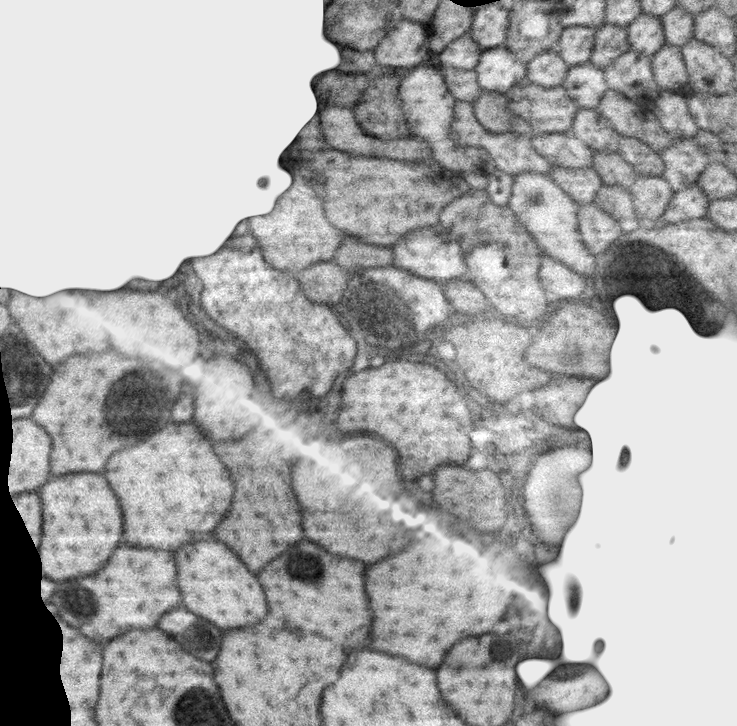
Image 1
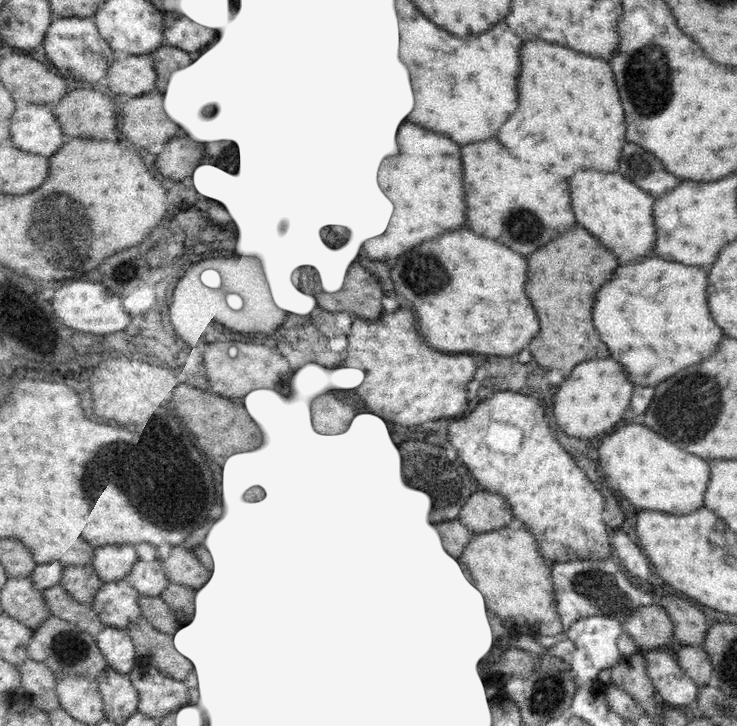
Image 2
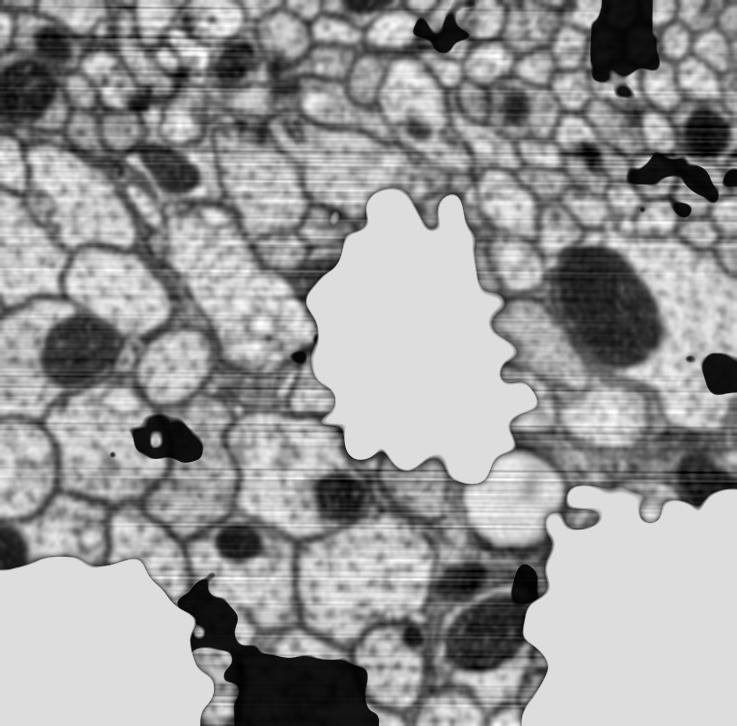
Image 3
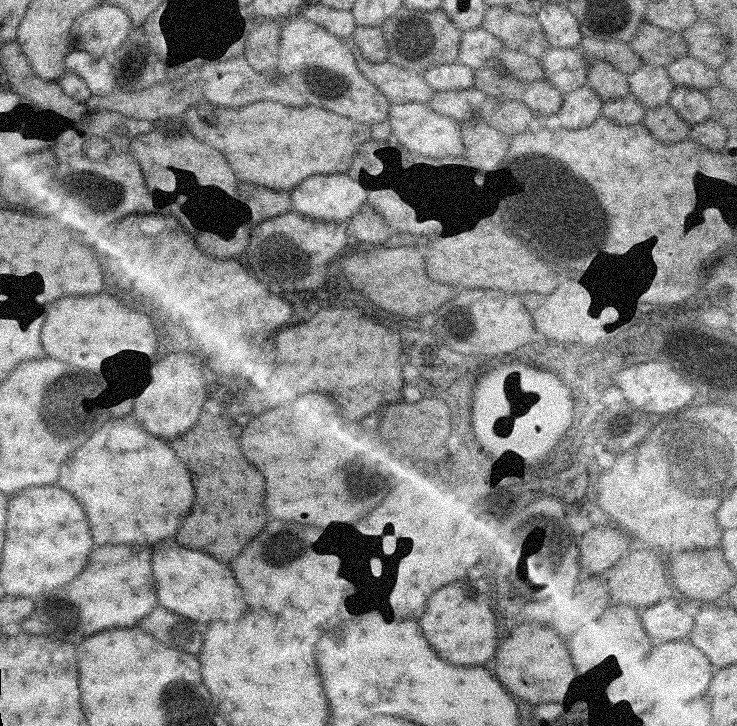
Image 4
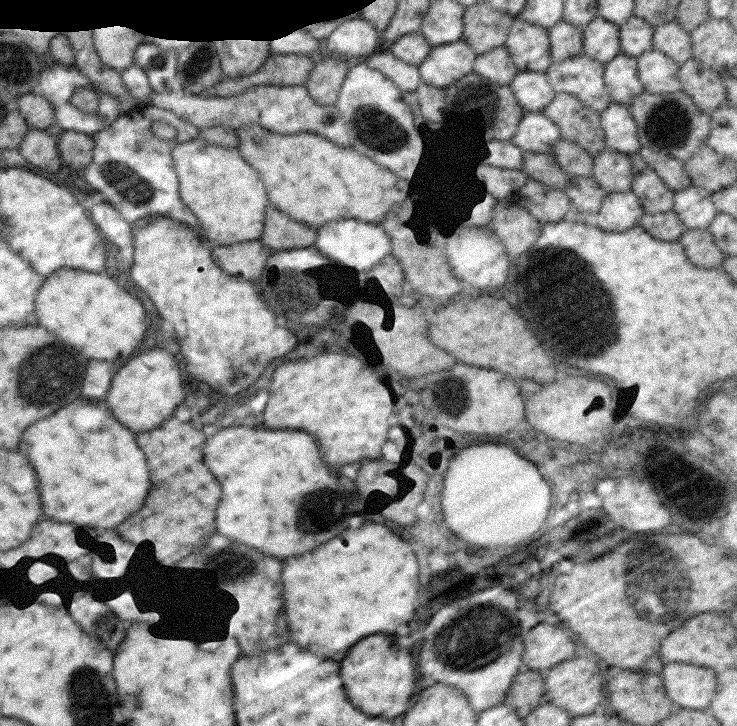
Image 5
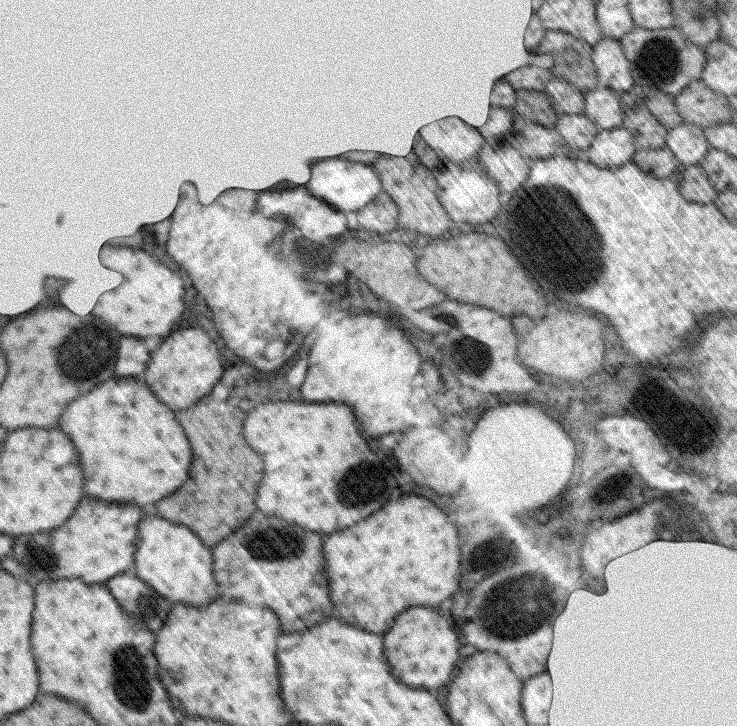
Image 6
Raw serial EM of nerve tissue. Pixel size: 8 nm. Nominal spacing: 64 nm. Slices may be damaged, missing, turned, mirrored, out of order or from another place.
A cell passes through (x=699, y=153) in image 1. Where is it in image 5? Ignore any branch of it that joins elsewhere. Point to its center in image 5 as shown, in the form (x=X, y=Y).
(x=612, y=171)

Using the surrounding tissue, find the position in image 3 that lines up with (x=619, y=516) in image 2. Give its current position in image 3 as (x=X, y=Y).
(x=152, y=243)

